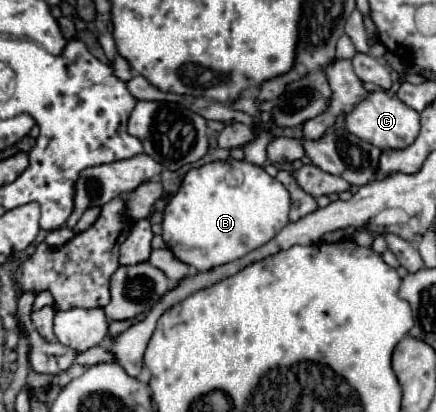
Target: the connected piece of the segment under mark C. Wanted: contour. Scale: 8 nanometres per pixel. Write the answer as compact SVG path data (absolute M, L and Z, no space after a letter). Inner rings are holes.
M372 92L364 102L360 102L360 106L356 106L356 110L352 110L352 114L346 116L346 128L350 134L372 142L380 150L404 150L420 132L420 114L386 92Z

